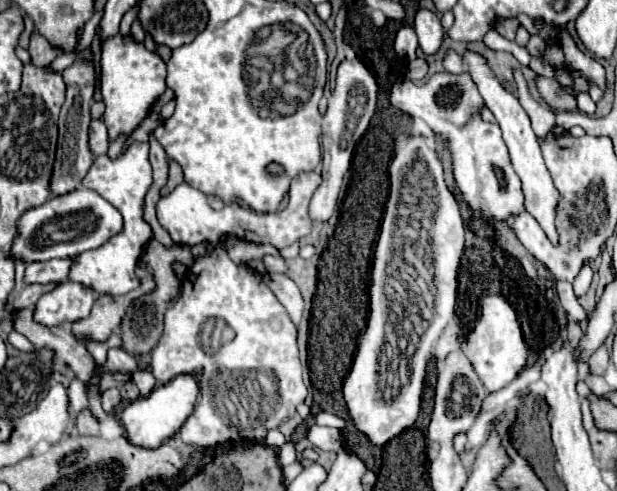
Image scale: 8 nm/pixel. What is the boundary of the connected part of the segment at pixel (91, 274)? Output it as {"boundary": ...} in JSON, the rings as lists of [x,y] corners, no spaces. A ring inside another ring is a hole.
{"boundary":[[[149,142],[130,143],[130,147],[120,153],[116,159],[110,159],[108,155],[98,155],[88,171],[88,175],[82,179],[82,185],[102,195],[108,203],[112,203],[124,219],[124,229],[108,239],[102,247],[80,253],[70,267],[68,279],[88,285],[100,295],[124,295],[140,285],[140,279],[136,277],[136,265],[140,261],[140,255],[146,247],[146,243],[152,239],[152,229],[144,221],[144,195],[152,185],[152,170],[149,162]]]}

